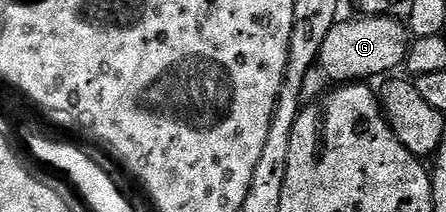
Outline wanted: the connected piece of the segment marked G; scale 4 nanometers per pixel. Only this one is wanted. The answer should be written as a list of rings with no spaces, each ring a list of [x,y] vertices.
[[[356,16],[350,22],[339,20],[327,32],[319,59],[319,69],[333,84],[361,84],[380,74],[392,75],[396,66],[404,63],[411,35],[404,21],[396,22],[396,17],[366,18]]]

